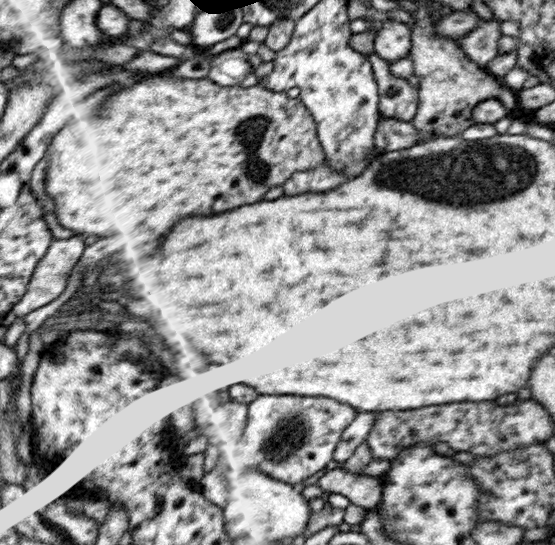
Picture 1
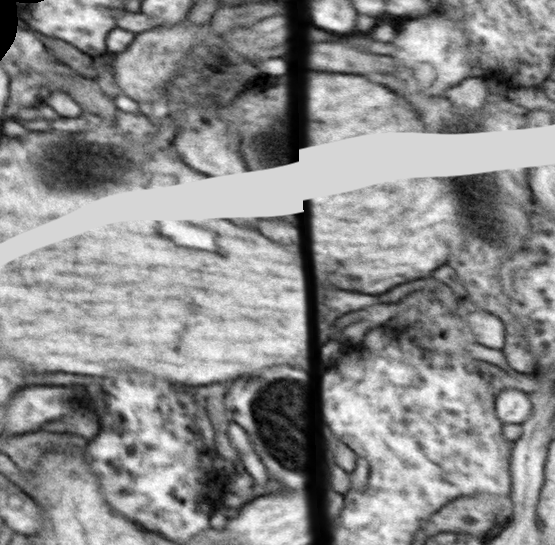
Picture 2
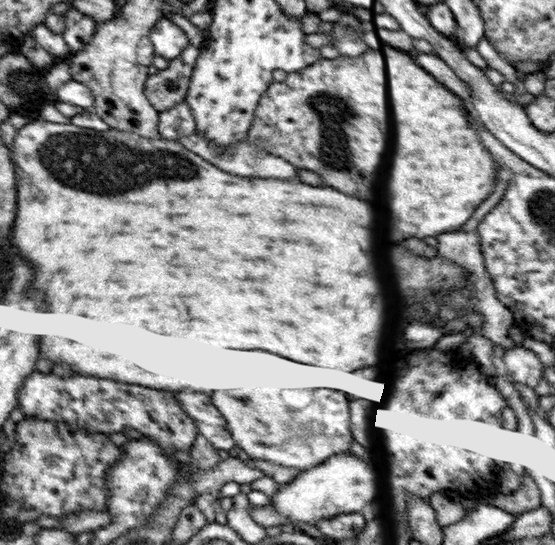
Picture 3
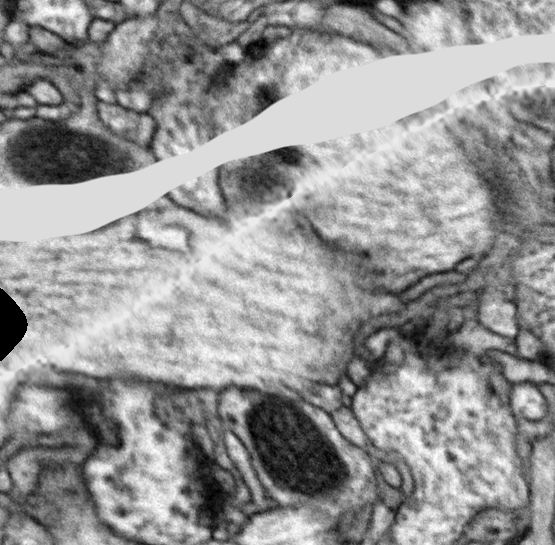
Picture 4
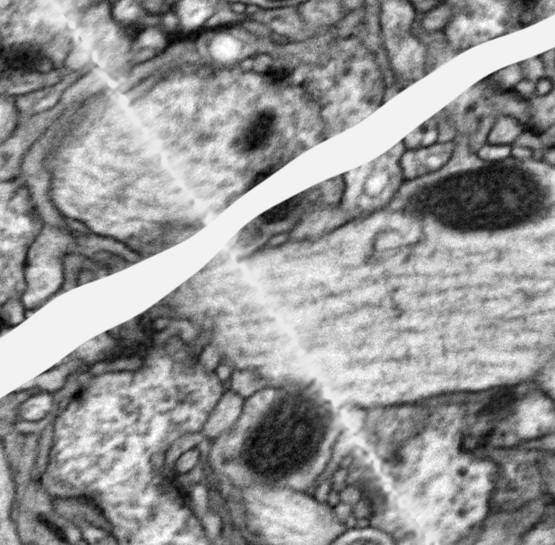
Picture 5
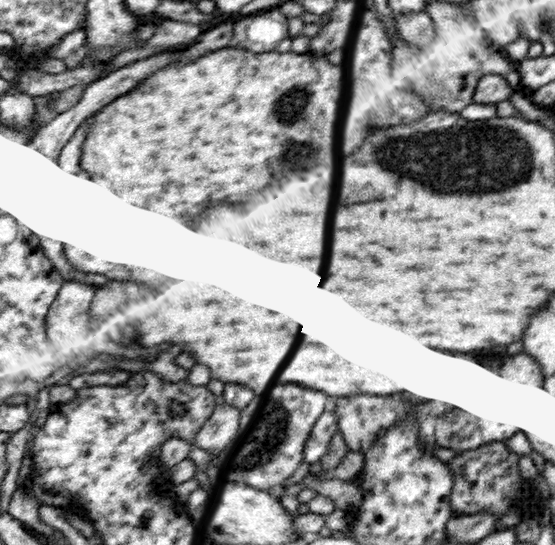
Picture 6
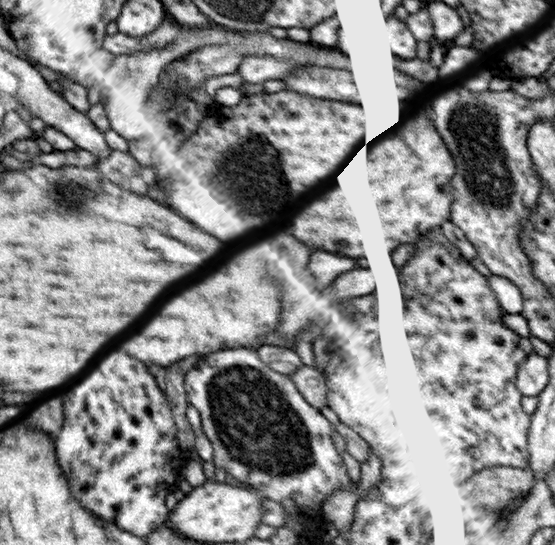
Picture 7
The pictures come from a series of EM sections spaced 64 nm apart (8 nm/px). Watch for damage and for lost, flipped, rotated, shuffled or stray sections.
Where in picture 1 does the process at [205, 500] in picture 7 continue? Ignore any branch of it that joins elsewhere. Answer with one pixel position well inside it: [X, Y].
[271, 509]

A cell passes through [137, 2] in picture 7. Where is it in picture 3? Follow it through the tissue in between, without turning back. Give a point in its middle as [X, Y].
[170, 41]

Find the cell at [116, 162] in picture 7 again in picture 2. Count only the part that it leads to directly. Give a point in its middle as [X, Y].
[135, 127]

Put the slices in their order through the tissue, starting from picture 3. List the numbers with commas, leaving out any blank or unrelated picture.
3, 1, 6, 5, 4, 2, 7

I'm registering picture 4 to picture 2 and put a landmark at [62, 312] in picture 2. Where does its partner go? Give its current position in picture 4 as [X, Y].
[39, 318]

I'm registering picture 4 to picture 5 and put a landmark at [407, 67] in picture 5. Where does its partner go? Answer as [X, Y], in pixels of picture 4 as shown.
[128, 56]

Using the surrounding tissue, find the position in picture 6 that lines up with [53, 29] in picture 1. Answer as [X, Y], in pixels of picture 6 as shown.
[78, 16]

